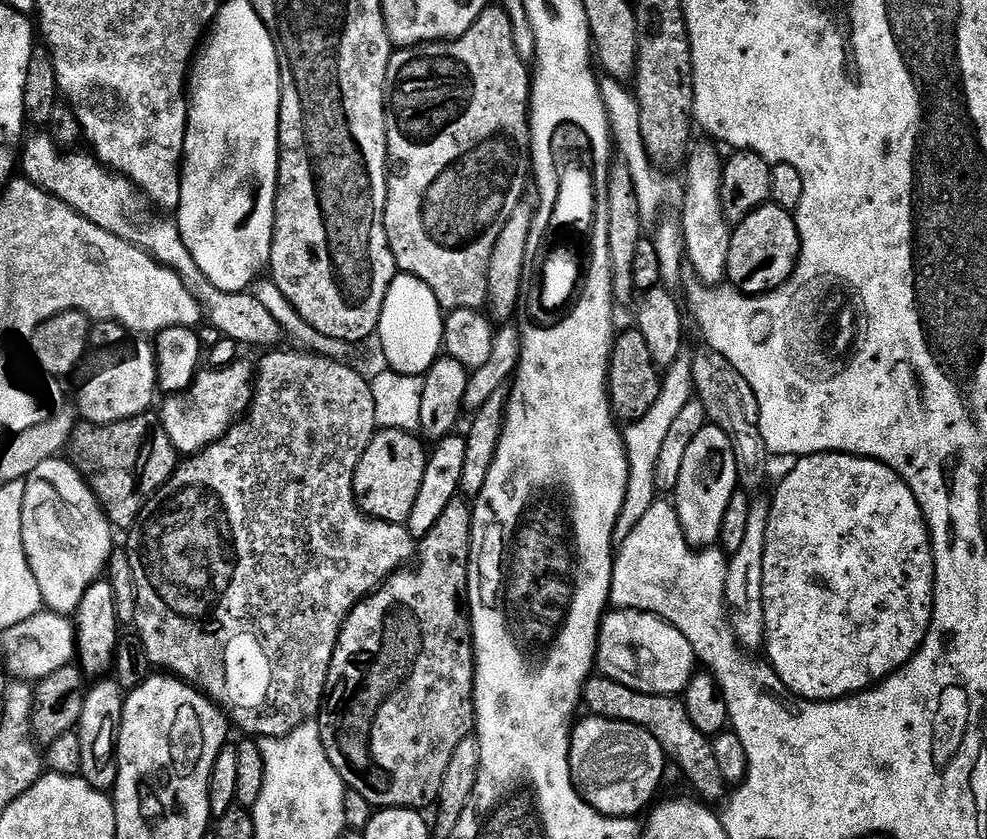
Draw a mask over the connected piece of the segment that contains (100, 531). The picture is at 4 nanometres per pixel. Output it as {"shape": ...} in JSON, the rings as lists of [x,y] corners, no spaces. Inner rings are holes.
{"shape":[[[67,459],[42,462],[23,486],[22,546],[44,599],[43,607],[55,613],[75,613],[86,590],[105,575],[114,529],[92,489]]]}

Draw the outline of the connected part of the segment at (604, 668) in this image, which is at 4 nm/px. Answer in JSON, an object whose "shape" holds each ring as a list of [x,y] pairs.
{"shape":[[[618,608],[615,609],[616,612],[610,613],[608,616],[604,617],[601,624],[600,630],[598,632],[598,642],[596,644],[596,660],[594,656],[594,662],[598,664],[598,668],[601,672],[599,672],[605,679],[612,680],[618,682],[620,685],[626,686],[628,689],[634,689],[636,692],[640,693],[650,693],[654,696],[662,696],[665,698],[675,697],[683,695],[684,692],[687,691],[688,684],[692,680],[695,675],[696,663],[698,663],[698,657],[695,655],[693,646],[688,642],[687,638],[682,635],[677,629],[674,627],[667,626],[662,620],[658,619],[654,615],[649,615],[642,611],[638,611],[635,609],[627,609],[627,608]]]}

